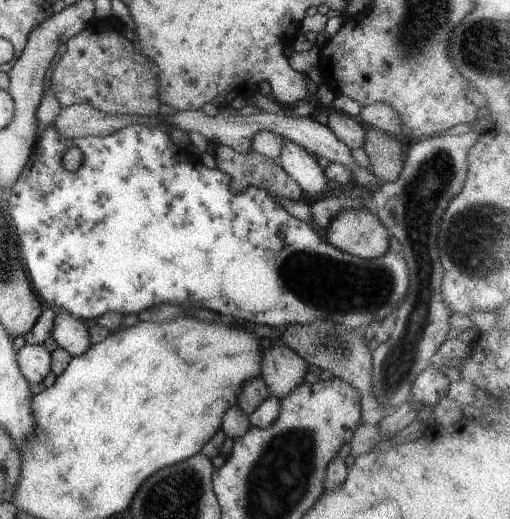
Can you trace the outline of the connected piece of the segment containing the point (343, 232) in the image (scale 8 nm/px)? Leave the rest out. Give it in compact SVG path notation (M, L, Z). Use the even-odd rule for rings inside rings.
M347 209L329 223L325 240L340 251L374 259L389 251L391 234L372 209Z

